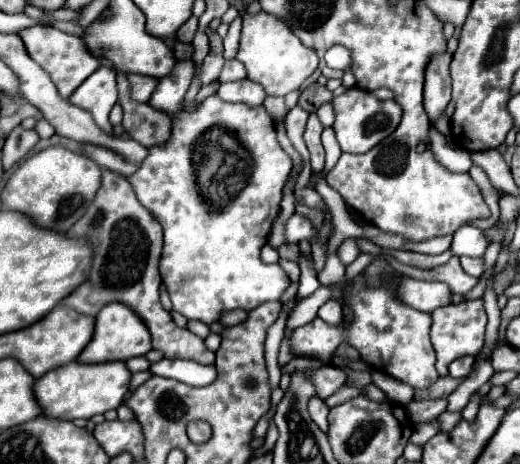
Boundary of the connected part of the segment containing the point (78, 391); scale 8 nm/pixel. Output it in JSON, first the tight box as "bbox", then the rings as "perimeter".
{"bbox":[32,362,130,420],"perimeter":[[[70,362],[66,366],[60,366],[42,378],[38,378],[32,386],[34,398],[42,410],[42,416],[54,418],[54,420],[88,420],[96,414],[104,414],[106,420],[117,419],[117,412],[112,408],[118,408],[122,404],[124,394],[128,392],[130,372],[124,362],[104,362],[104,364],[78,364]]]}

